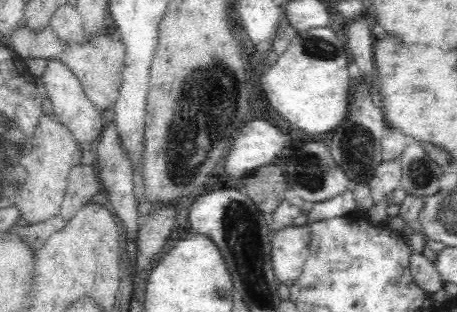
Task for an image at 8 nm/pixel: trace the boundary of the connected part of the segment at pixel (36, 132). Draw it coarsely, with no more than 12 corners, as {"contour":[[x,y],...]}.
{"contour":[[41,112],[17,206],[29,223],[58,215],[77,138]]}

